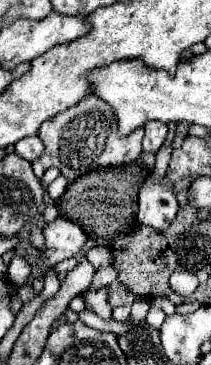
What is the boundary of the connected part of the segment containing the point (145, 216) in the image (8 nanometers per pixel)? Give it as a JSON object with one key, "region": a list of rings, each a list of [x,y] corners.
{"region":[[[165,176],[159,180],[147,178],[139,190],[137,204],[139,204],[137,220],[155,230],[169,228],[179,208],[175,188],[171,184],[169,186],[165,184]]]}

